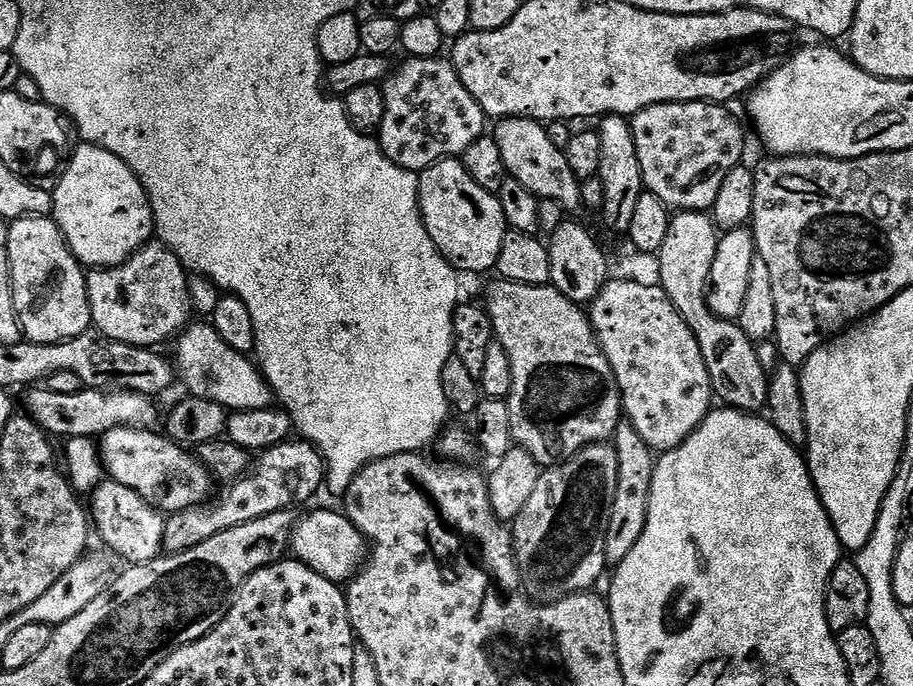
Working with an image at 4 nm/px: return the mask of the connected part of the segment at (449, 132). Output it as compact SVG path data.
M431 56L425 60L408 58L403 62L382 84L386 114L378 139L390 162L419 174L439 160L463 157L466 146L485 135L486 117L447 59Z

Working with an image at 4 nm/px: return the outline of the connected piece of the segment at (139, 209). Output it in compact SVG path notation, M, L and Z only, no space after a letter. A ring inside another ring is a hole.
M96 144L79 145L80 149L73 151L68 158L68 165L58 182L56 189L52 191L52 214L58 230L64 235L64 241L68 243L68 249L74 254L79 264L85 269L113 268L124 264L138 249L153 239L156 223L150 206L150 198L138 182L134 170L126 166L118 154L110 154L110 150L99 148Z

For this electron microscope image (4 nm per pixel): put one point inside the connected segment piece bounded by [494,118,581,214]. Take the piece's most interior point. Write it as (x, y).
(530, 157)

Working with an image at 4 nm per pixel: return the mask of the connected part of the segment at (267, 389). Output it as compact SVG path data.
M191 323L175 341L174 368L179 383L181 380L188 387L187 395L214 402L229 413L273 407L274 393L259 367L253 361L251 364L245 353L226 346L226 342L222 342L222 334L218 334L211 323L196 323Z

